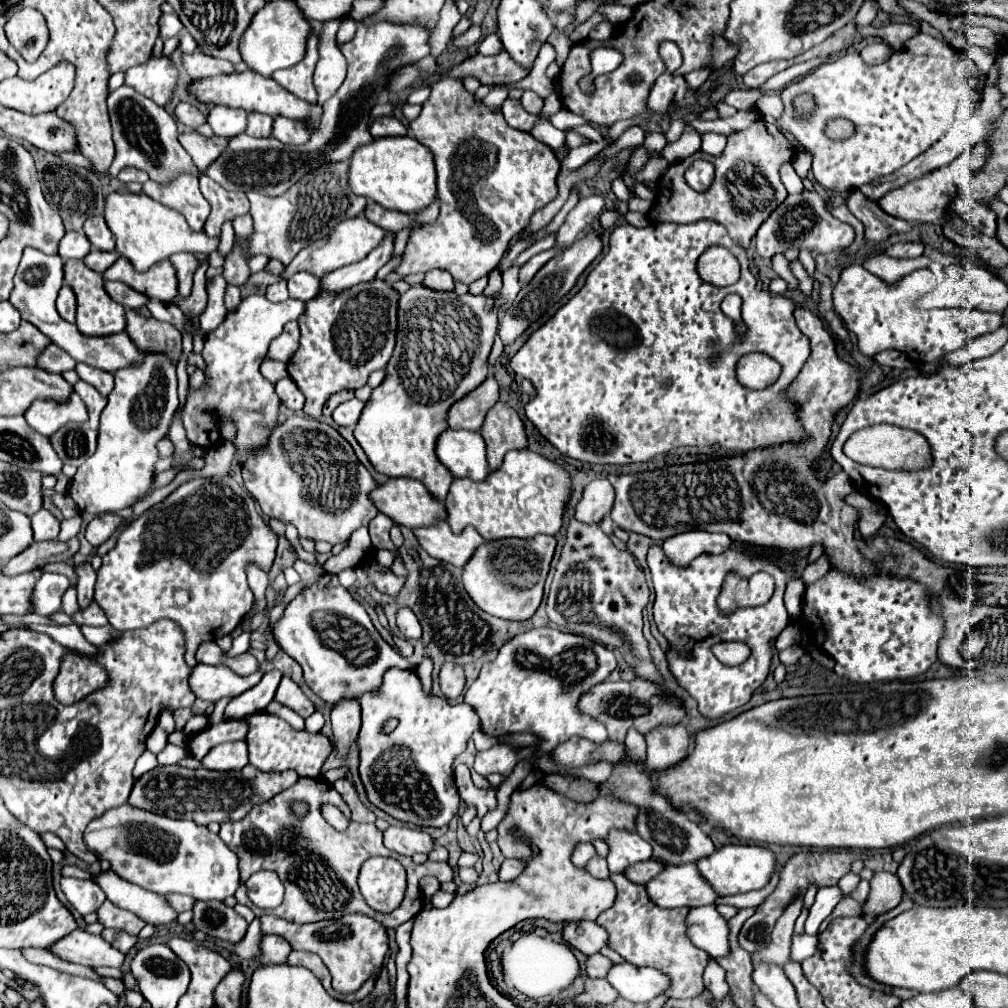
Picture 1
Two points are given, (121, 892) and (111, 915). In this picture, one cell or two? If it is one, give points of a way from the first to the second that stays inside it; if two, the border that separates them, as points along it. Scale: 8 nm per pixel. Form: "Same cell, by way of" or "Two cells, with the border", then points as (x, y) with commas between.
Two cells, with the border (107, 899), (112, 904), (118, 906), (118, 908), (123, 908), (137, 914), (147, 923)

